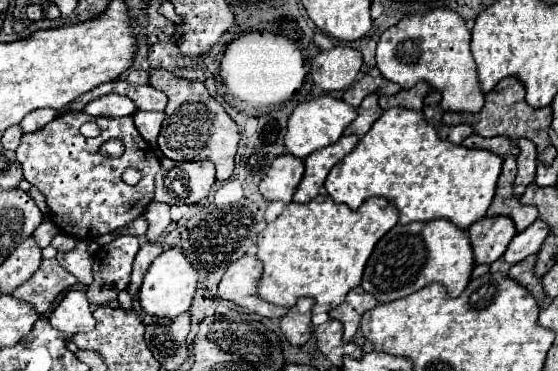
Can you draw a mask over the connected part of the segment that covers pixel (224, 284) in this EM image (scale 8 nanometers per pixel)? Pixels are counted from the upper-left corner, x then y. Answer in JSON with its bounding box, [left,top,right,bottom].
[218,257,288,319]

